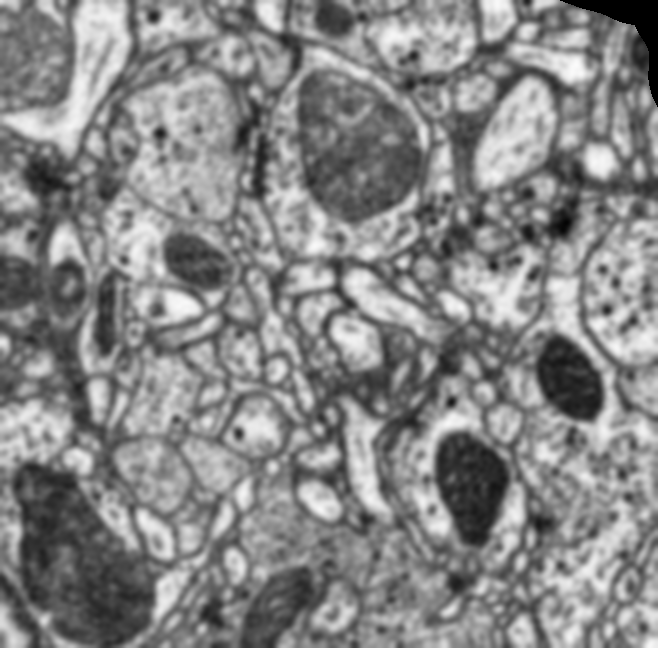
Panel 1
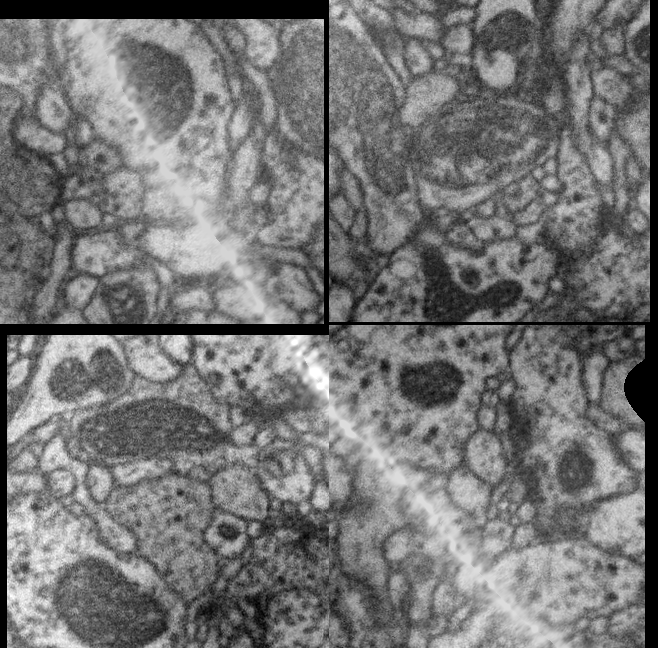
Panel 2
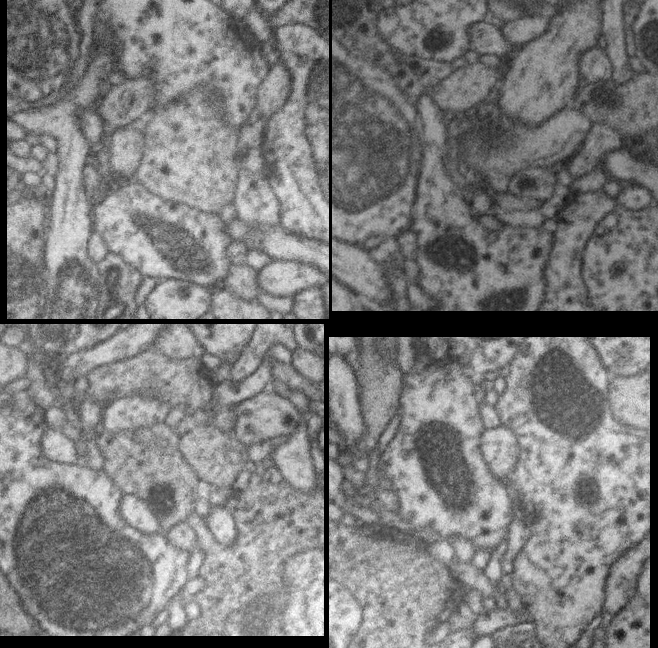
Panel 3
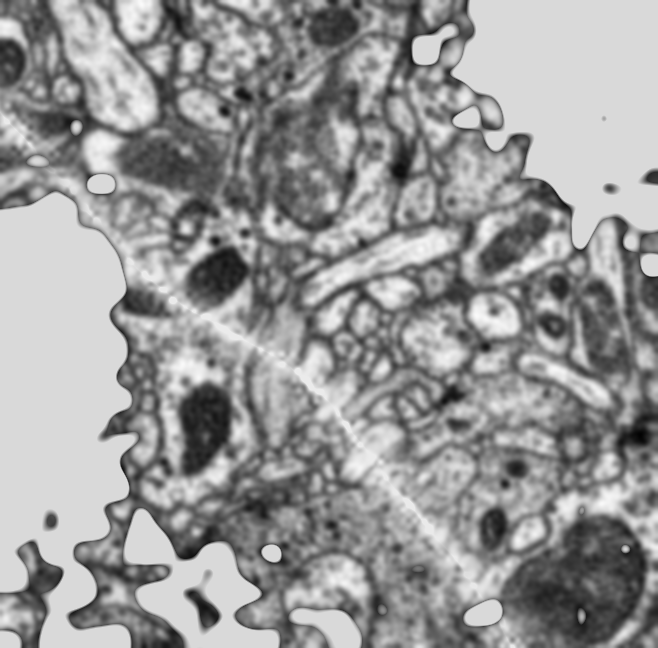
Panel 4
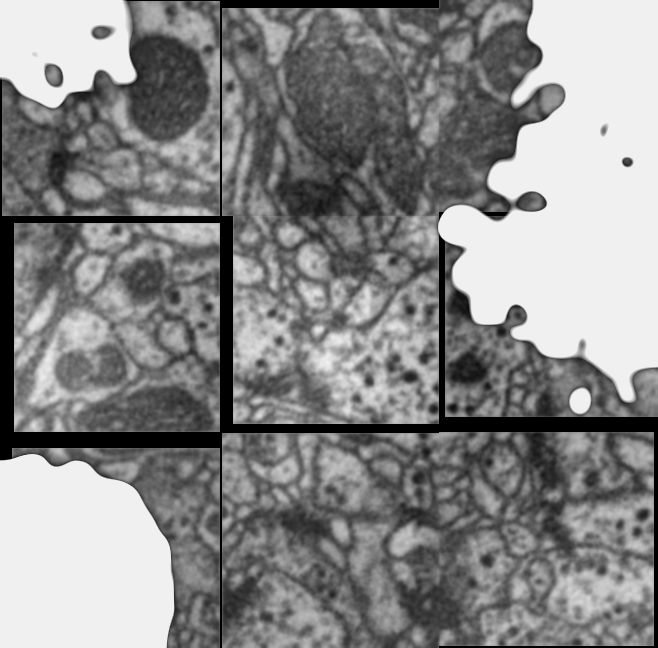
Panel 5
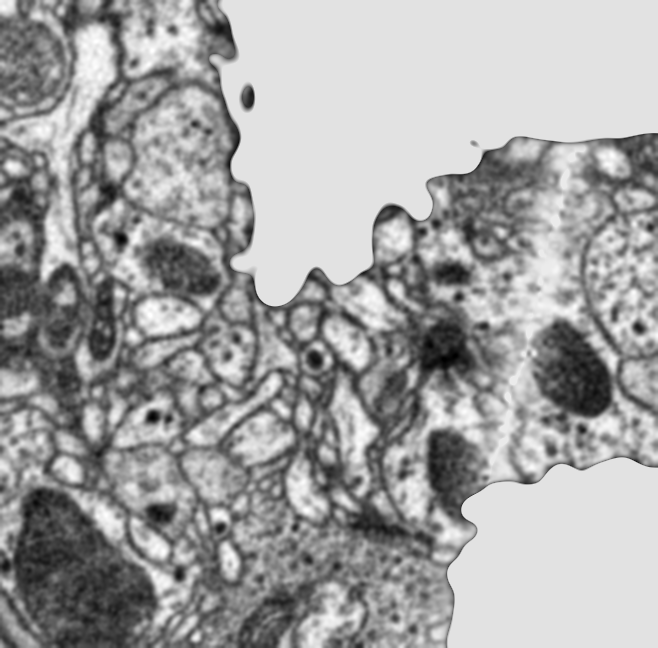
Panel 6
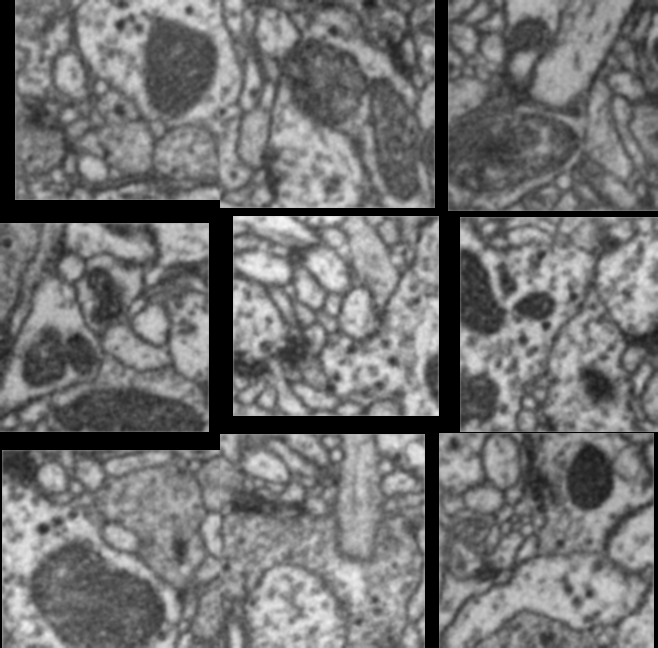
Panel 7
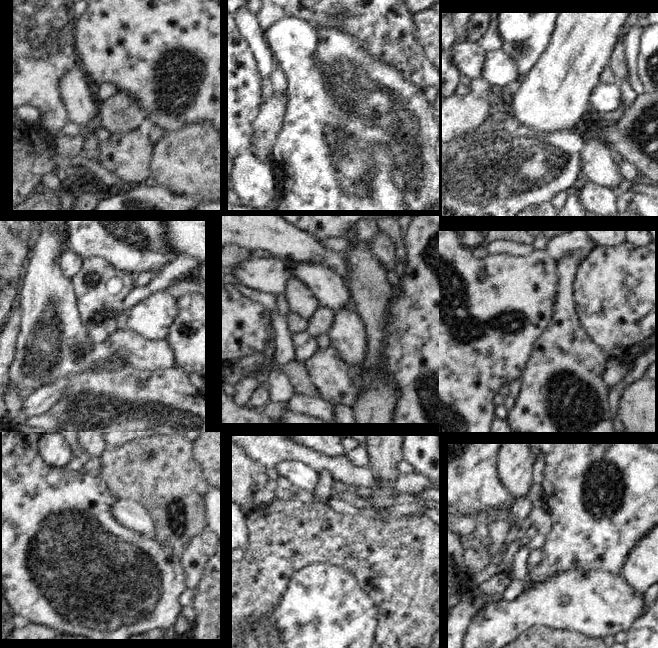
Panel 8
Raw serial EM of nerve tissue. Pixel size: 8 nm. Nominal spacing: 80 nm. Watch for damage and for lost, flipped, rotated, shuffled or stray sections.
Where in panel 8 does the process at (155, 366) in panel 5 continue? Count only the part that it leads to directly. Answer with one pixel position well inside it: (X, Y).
(144, 354)

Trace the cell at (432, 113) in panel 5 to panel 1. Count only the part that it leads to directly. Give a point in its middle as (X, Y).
(472, 94)

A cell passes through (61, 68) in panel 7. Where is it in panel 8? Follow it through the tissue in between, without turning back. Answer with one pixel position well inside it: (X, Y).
(75, 88)

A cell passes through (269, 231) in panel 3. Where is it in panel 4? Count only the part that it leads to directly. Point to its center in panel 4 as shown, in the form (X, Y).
(425, 244)

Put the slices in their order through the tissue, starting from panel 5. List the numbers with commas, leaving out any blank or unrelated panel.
5, 2, 7, 8, 4, 3, 6, 1

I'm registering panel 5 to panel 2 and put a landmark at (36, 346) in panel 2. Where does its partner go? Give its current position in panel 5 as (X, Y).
(37, 334)

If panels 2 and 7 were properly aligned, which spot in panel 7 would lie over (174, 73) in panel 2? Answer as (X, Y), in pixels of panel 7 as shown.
(201, 46)

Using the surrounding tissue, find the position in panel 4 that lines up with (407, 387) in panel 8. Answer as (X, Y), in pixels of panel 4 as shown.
(245, 389)

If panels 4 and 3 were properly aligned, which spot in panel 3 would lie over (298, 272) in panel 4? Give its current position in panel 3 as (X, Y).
(369, 251)

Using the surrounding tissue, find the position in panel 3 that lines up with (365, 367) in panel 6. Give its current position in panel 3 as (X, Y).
(360, 370)

